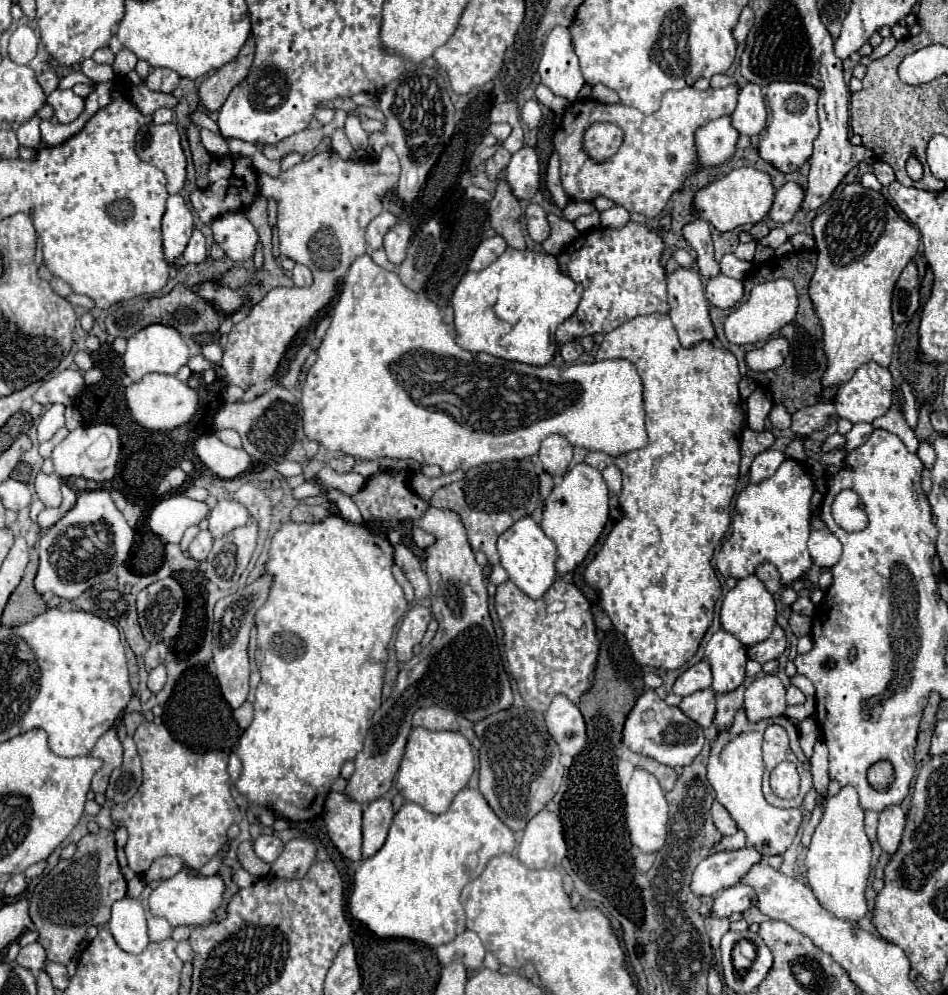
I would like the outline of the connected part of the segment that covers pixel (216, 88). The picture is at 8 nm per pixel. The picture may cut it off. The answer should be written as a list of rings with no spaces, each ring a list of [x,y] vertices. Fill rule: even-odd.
[[[238,56],[230,64],[212,72],[198,88],[198,98],[204,104],[204,108],[208,112],[220,110],[220,106],[226,102],[230,90],[248,76],[250,66],[252,66],[252,56]]]

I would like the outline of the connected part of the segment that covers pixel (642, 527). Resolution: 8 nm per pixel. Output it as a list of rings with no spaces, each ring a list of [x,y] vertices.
[[[650,314],[650,316],[638,316],[622,326],[618,326],[616,330],[608,332],[604,336],[604,342],[600,344],[598,352],[596,352],[596,360],[608,360],[608,358],[626,358],[630,362],[636,364],[638,374],[644,382],[644,408],[646,408],[646,432],[650,438],[650,444],[642,450],[634,450],[634,452],[626,452],[622,456],[610,458],[610,454],[604,452],[588,452],[586,456],[586,464],[616,464],[622,470],[624,476],[624,484],[622,484],[622,492],[620,492],[620,508],[624,512],[622,520],[614,524],[612,532],[608,534],[602,550],[596,554],[596,558],[586,566],[584,570],[584,580],[598,592],[598,604],[600,608],[608,614],[608,618],[612,620],[612,624],[616,626],[618,632],[622,632],[628,640],[628,646],[632,650],[634,660],[640,666],[652,666],[658,670],[676,670],[680,666],[684,666],[690,658],[694,658],[706,630],[712,624],[714,618],[714,604],[720,598],[720,582],[710,566],[714,548],[720,544],[720,540],[724,538],[724,534],[730,528],[730,502],[738,484],[738,468],[740,468],[740,434],[742,434],[742,408],[740,408],[741,397],[738,394],[738,382],[740,382],[740,372],[738,372],[738,362],[734,358],[732,352],[728,350],[716,348],[710,342],[702,342],[694,348],[682,348],[676,336],[676,330],[670,322],[670,318],[666,314]]]

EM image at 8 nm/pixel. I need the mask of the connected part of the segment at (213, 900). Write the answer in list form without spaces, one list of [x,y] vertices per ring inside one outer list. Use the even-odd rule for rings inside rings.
[[[184,872],[176,874],[160,882],[160,886],[150,894],[150,912],[154,916],[166,918],[172,926],[206,926],[214,918],[214,910],[218,908],[224,892],[224,882],[220,876],[188,876]]]

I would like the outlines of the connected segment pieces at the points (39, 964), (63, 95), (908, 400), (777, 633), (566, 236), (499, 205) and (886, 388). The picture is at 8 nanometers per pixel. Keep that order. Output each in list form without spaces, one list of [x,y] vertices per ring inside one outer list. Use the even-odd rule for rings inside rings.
[[[38,942],[24,946],[24,948],[20,948],[20,954],[18,954],[16,962],[18,962],[20,966],[32,970],[32,972],[40,972],[40,970],[44,968],[44,964],[46,964],[44,948],[42,948]]]
[[[56,88],[48,96],[48,104],[54,108],[56,118],[58,118],[60,124],[74,122],[82,114],[82,110],[84,110],[84,98],[76,96],[72,90],[60,90],[60,88]]]
[[[904,380],[902,382],[902,394],[904,394],[904,416],[906,416],[906,422],[910,428],[916,428],[916,422],[918,422],[918,414],[916,414],[916,398],[912,394],[912,388],[910,384]]]
[[[776,624],[770,638],[754,644],[748,648],[748,658],[750,660],[756,660],[760,664],[768,662],[768,660],[774,660],[774,658],[780,658],[786,650],[786,638],[784,638],[784,630]]]
[[[550,214],[548,222],[550,222],[550,228],[552,228],[552,234],[550,234],[548,240],[542,242],[542,248],[544,248],[546,254],[558,256],[562,252],[562,248],[568,246],[578,236],[578,230],[574,228],[574,224],[570,220],[556,216],[556,214]]]
[[[506,180],[498,182],[498,190],[488,204],[488,216],[490,216],[490,226],[496,234],[500,234],[510,248],[516,250],[526,250],[526,240],[522,236],[522,226],[520,226],[520,202],[512,196]]]
[[[876,362],[862,364],[852,380],[840,386],[834,398],[836,414],[850,422],[872,422],[890,408],[892,388],[892,376],[886,368]],[[870,370],[876,372],[876,380],[870,376]]]

